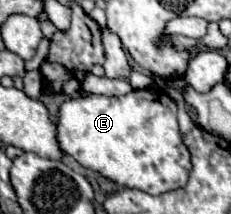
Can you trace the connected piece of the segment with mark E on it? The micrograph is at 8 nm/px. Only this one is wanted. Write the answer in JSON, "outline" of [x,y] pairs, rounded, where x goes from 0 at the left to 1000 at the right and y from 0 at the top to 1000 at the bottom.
{"outline":[[[667,416],[563,425],[519,453],[338,444],[286,463],[251,509],[242,650],[260,696],[355,780],[641,911],[779,883],[823,818],[823,715],[779,640],[762,481]]]}

